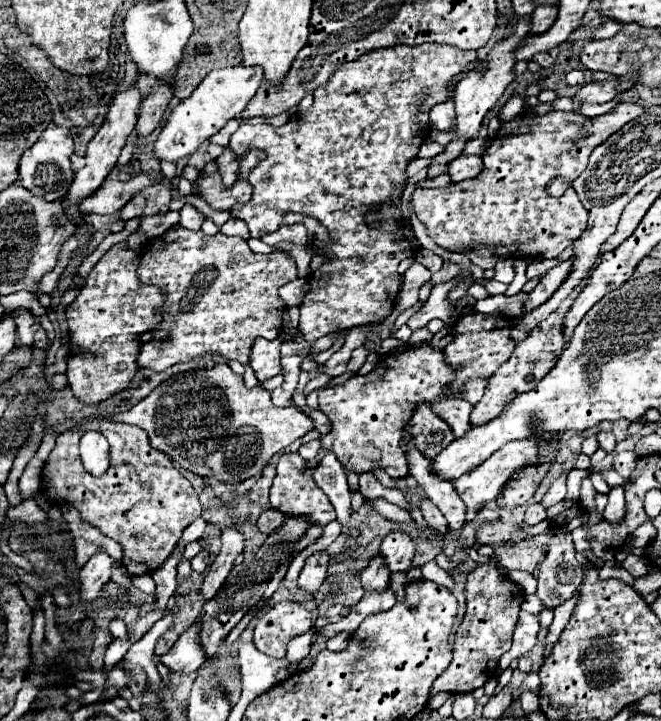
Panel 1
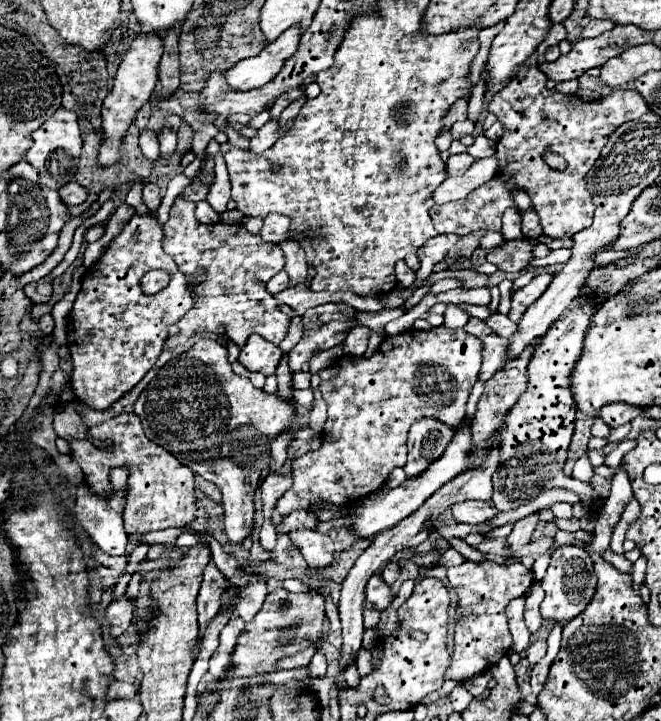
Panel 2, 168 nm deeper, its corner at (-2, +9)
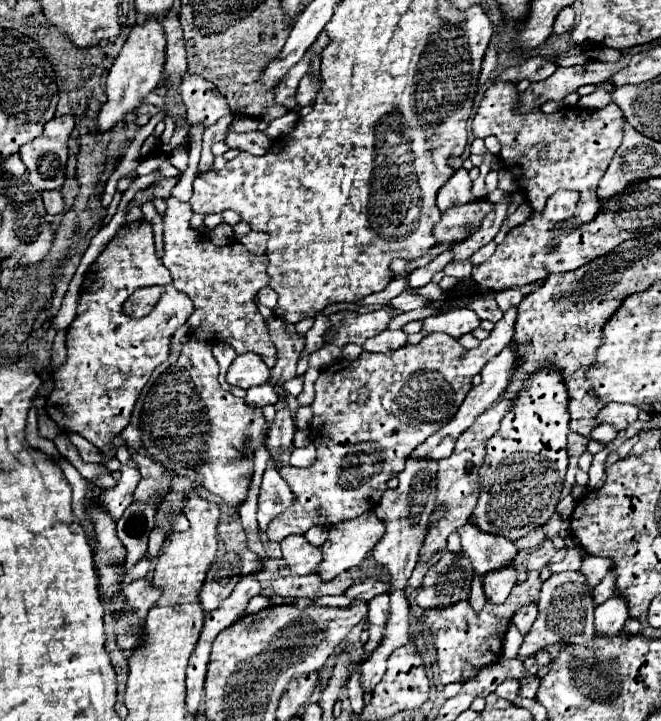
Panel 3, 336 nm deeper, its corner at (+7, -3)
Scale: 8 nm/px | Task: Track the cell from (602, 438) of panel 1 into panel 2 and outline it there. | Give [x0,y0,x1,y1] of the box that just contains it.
[597,402,641,428]

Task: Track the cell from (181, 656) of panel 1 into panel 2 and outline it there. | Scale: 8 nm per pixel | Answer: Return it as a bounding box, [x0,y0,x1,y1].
[197,562,229,634]

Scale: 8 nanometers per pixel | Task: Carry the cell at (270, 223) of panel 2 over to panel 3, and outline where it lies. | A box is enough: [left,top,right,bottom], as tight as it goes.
[238,232,268,254]

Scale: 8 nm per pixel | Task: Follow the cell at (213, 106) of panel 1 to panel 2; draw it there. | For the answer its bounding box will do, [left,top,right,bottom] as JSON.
[223,24,301,90]

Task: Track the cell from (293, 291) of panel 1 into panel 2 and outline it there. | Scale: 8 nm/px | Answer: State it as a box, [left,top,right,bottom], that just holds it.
[267,270,289,294]

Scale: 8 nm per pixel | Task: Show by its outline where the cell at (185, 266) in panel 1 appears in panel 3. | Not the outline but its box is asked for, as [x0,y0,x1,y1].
[162,198,276,356]

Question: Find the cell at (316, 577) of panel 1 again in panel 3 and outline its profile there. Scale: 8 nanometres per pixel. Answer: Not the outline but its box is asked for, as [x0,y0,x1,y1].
[282,534,322,576]

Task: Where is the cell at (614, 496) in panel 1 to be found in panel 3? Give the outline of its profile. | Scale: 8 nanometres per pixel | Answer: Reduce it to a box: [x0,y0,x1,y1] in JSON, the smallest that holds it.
[592,568,616,604]

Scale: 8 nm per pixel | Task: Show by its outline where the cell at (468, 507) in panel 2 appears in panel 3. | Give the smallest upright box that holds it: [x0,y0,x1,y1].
[458,522,518,576]

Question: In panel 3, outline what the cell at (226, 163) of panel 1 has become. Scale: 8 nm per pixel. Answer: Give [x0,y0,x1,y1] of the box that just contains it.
[226,132,272,156]

